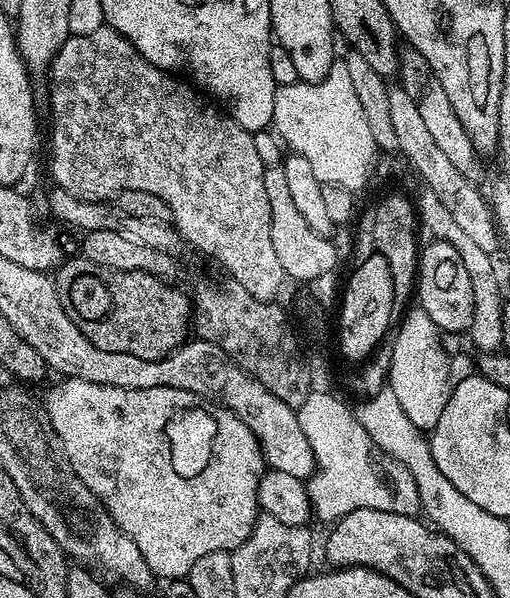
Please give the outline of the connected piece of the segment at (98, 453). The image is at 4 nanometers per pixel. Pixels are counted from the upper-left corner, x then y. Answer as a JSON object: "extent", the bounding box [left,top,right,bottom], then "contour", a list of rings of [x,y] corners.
{"extent":[44,377,267,580],"contour":[[[68,377],[58,380],[58,383],[47,392],[46,398],[44,397],[46,415],[52,424],[54,435],[58,437],[60,454],[66,465],[97,496],[102,502],[103,508],[112,516],[112,520],[132,540],[132,544],[136,544],[136,548],[140,548],[140,556],[144,556],[144,564],[148,564],[151,575],[155,579],[162,578],[161,580],[185,579],[189,575],[192,564],[196,564],[196,560],[200,560],[200,556],[208,556],[208,552],[220,552],[221,550],[232,552],[237,546],[244,544],[244,540],[248,538],[260,517],[258,485],[267,469],[266,461],[262,458],[262,449],[252,432],[252,428],[246,430],[246,426],[242,426],[242,422],[234,422],[234,418],[230,418],[230,414],[222,414],[222,410],[214,410],[214,418],[218,418],[218,442],[214,442],[214,458],[210,458],[210,466],[206,466],[206,474],[202,474],[202,478],[194,478],[194,482],[178,482],[174,470],[170,470],[166,442],[162,442],[162,428],[164,425],[172,425],[174,417],[181,416],[180,400],[190,402],[190,392],[175,386],[116,388],[108,384],[92,384],[88,380]]]}

